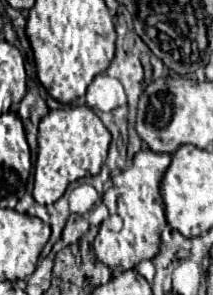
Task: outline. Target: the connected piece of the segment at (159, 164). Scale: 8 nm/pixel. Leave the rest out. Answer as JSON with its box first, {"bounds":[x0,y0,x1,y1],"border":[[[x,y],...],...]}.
{"bounds":[94,149,170,271],"border":[[[140,149],[132,163],[112,177],[112,185],[106,189],[102,203],[108,207],[110,213],[116,213],[122,219],[122,229],[112,231],[108,227],[108,219],[100,223],[100,231],[94,239],[96,257],[108,265],[112,271],[126,271],[134,269],[142,259],[152,259],[160,249],[160,233],[166,227],[164,217],[164,203],[160,195],[160,181],[164,171],[170,165],[168,153],[154,153],[152,149]]]}

